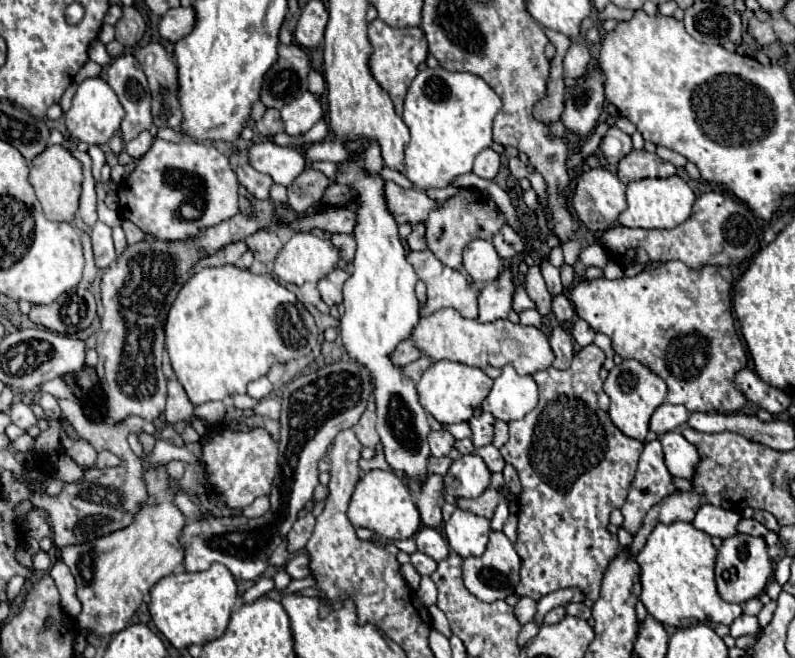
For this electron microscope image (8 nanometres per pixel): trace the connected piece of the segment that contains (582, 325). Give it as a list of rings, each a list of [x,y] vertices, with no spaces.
[[[577,319],[575,325],[573,325],[573,339],[581,345],[581,347],[587,347],[593,343],[595,339],[595,331],[591,329],[591,325],[583,319]]]

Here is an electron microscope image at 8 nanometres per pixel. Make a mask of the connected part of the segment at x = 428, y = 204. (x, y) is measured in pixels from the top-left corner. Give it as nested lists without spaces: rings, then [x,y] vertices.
[[[385,181],[385,201],[393,219],[401,223],[417,225],[427,219],[427,213],[437,205],[419,189],[401,189],[393,181]]]

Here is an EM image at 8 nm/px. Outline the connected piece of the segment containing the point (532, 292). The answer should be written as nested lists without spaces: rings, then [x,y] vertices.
[[[537,265],[529,267],[525,289],[527,289],[527,295],[531,297],[531,301],[535,303],[535,309],[539,311],[539,315],[547,317],[551,313],[551,295],[545,287],[545,281],[541,277],[541,269]]]

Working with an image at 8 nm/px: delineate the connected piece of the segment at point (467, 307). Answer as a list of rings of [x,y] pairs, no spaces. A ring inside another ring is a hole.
[[[411,251],[407,255],[407,261],[413,265],[417,277],[425,281],[427,285],[427,303],[421,309],[421,317],[427,317],[443,307],[453,307],[457,309],[463,317],[467,319],[477,319],[477,297],[479,297],[479,287],[461,271],[451,269],[443,265],[431,251]]]

